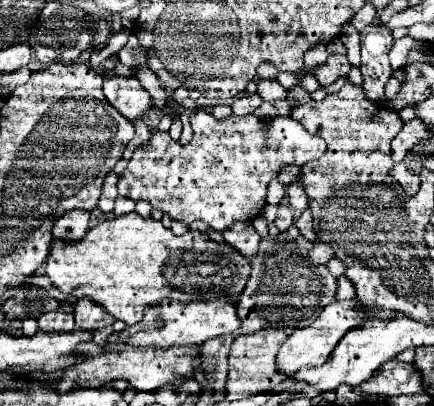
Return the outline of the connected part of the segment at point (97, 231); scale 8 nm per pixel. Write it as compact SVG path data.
M129 213L103 219L79 241L55 239L45 263L45 275L63 295L91 297L115 319L133 325L143 319L145 309L155 307L161 299L193 301L225 295L237 301L249 277L249 261L231 245L205 241L199 231L177 237L161 221Z

